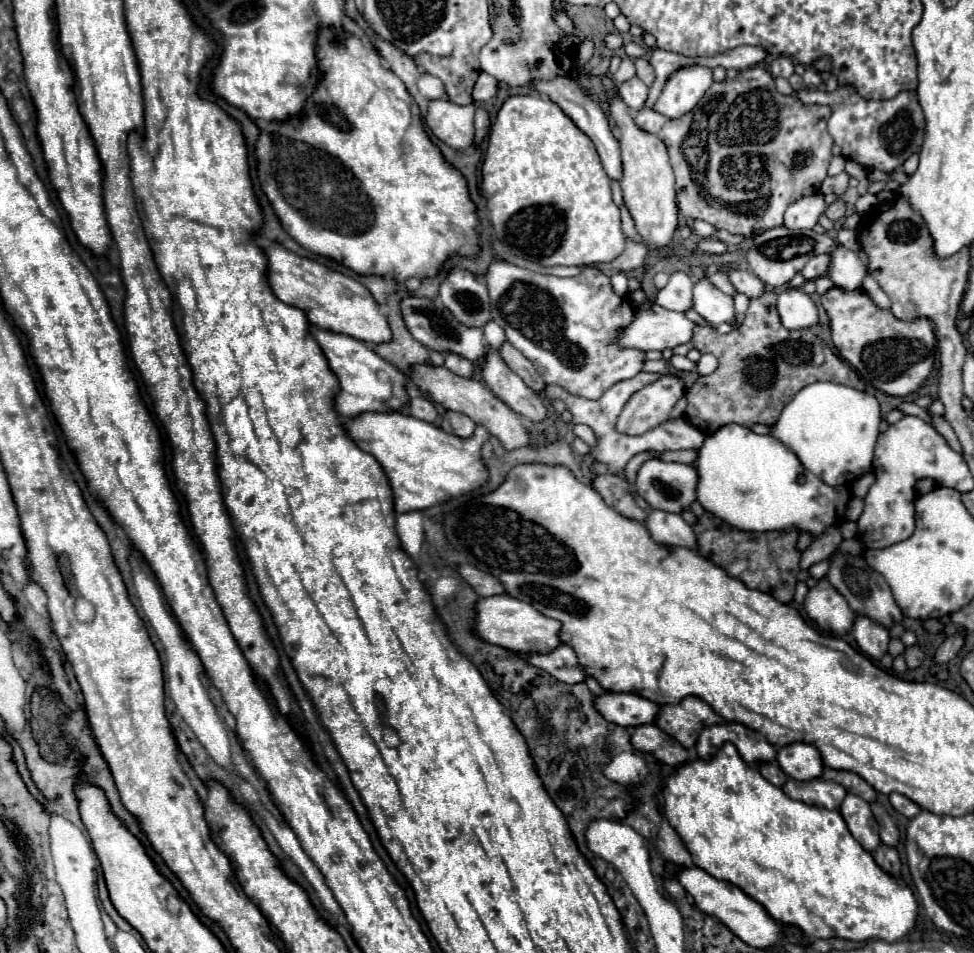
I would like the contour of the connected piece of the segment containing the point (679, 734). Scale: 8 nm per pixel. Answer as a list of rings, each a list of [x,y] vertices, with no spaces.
[[[685,697],[677,705],[663,705],[655,719],[655,725],[675,737],[683,747],[695,747],[703,727],[723,723],[727,721],[697,697]]]

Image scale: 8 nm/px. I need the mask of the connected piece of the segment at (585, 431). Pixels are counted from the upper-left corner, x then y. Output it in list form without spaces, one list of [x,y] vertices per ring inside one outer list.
[[[575,425],[573,433],[575,433],[579,439],[583,439],[591,449],[593,449],[593,447],[597,447],[597,435],[593,433],[593,429],[591,429],[591,427],[587,427],[587,425]]]

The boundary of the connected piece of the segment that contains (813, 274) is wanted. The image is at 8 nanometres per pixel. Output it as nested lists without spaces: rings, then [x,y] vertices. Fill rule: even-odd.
[[[817,255],[817,257],[813,257],[813,261],[809,261],[805,265],[805,269],[801,271],[801,275],[807,281],[813,281],[817,277],[823,277],[829,271],[829,263],[831,263],[831,255]]]

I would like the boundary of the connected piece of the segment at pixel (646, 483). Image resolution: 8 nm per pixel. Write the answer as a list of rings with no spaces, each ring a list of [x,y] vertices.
[[[651,459],[643,463],[643,467],[637,473],[637,493],[649,503],[651,509],[659,509],[665,513],[683,513],[697,499],[695,495],[697,481],[699,481],[699,475],[693,465],[665,463],[661,459]]]

